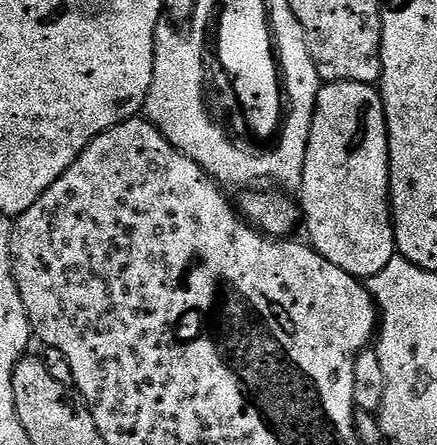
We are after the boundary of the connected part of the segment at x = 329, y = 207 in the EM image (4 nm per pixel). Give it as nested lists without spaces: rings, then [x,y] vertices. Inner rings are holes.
[[[331,81],[322,84],[315,107],[315,119],[311,123],[307,159],[303,167],[299,192],[301,192],[299,209],[303,214],[303,229],[305,225],[306,231],[309,232],[308,244],[312,245],[319,255],[323,255],[323,259],[335,263],[335,267],[343,267],[343,271],[347,271],[352,277],[358,279],[368,279],[379,275],[379,271],[383,271],[383,267],[391,263],[391,259],[397,253],[397,240],[393,234],[393,214],[389,203],[389,132],[385,122],[385,108],[381,102],[381,94],[374,86],[350,81]]]

